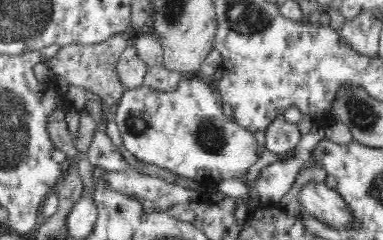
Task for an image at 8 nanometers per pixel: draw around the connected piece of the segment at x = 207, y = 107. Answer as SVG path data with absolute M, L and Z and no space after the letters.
M197 75L184 76L170 91L157 90L148 86L130 88L118 108L111 113L124 138L124 146L136 159L154 164L187 179L198 188L216 187L222 181L240 179L261 158L262 148L253 135L240 129L234 120L226 117L224 105L217 88Z

